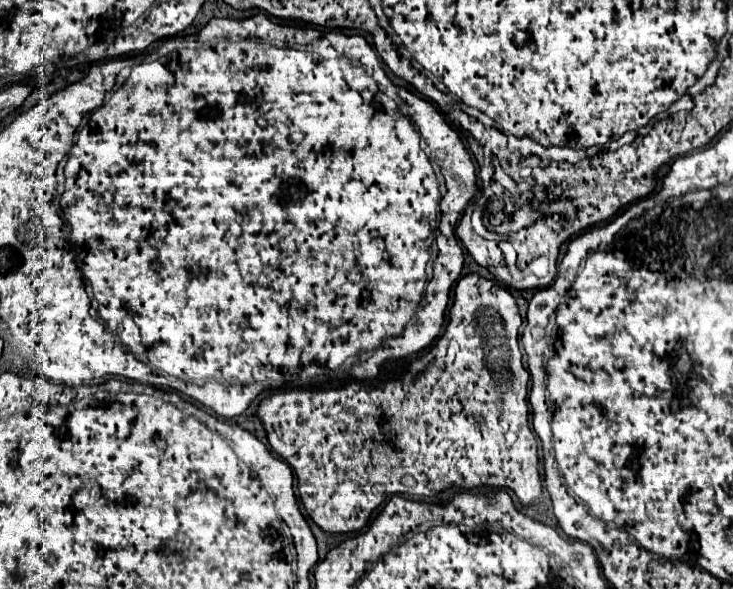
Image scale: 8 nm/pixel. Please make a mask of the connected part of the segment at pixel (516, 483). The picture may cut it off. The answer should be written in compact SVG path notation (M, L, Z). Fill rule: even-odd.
M469 273L465 277L459 279L457 289L455 289L455 301L453 307L449 311L449 323L445 327L445 331L439 335L439 339L433 343L433 347L429 347L429 351L425 351L421 355L421 365L423 369L419 369L417 373L403 373L399 379L391 379L391 381L383 381L377 387L367 387L367 389L359 389L355 391L355 385L345 385L340 389L299 389L290 388L282 389L267 395L259 407L257 407L257 417L263 423L265 431L267 431L267 439L271 449L283 459L287 461L287 465L293 467L293 473L297 477L297 489L299 489L299 497L301 503L305 507L305 511L309 513L309 517L325 531L325 533L355 533L361 531L371 513L385 501L385 495L391 493L403 493L405 497L427 497L427 495L437 495L441 491L447 491L451 487L459 487L459 489L475 489L475 487L489 487L489 489L511 489L517 499L521 501L523 507L535 505L541 501L543 495L543 483L541 483L541 475L539 475L539 447L537 447L537 437L533 433L533 429L529 427L529 407L527 407L527 381L529 381L529 373L523 369L521 363L521 351L517 345L517 335L519 335L519 327L521 327L521 315L517 309L517 301L515 297L499 283L485 279L477 273ZM379 411L385 411L387 417L391 417L391 427L393 427L393 443L381 435L381 427L379 427ZM513 431L517 433L517 441L507 449L505 445L505 433Z

